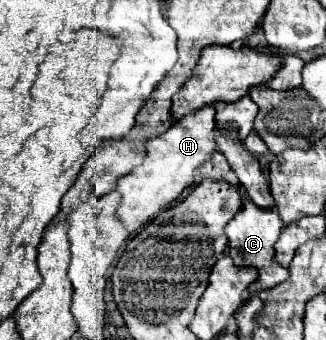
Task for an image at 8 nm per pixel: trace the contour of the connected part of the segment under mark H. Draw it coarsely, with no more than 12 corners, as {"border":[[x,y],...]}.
{"border":[[204,107],[144,143],[118,179],[116,217],[134,235],[194,185],[216,143]]}

